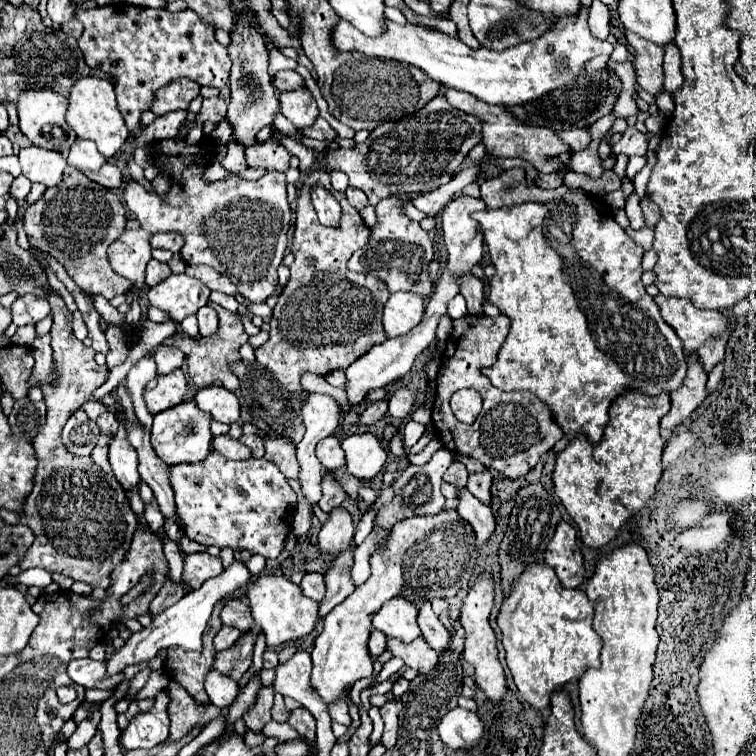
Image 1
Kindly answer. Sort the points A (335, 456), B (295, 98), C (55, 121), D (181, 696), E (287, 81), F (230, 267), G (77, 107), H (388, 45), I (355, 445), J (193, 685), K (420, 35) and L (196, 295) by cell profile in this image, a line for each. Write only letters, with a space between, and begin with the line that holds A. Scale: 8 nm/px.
A
B
C
D
E
F
G
H K
I
J
L

